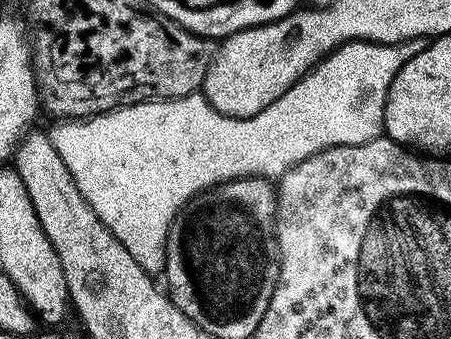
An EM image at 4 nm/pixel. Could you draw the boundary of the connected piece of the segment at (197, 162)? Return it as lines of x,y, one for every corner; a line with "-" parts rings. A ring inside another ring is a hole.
412,38
409,42
396,42
395,44
344,42
333,53
328,54
326,58
322,58
290,90
283,92
283,96
279,96
279,100
275,100
275,104
263,108
263,112
259,112
250,118
232,118
227,116
223,112
216,110
206,100
204,93
198,92
196,94
188,94
182,98
167,98
151,102
140,102
134,106
123,106
120,110
111,110
107,114
97,114
94,118
65,120
57,124
54,130
51,130
51,137
55,151
59,152
63,158
68,171
74,177
75,184
78,185
79,192
86,198
87,204
96,212
99,220
114,234
115,239
119,240
124,248
127,248
127,251
135,258
140,268
152,276
157,276
165,269
165,243
169,240
169,232
173,228
173,223
177,221
185,207
194,198
204,195
205,191
212,190
214,186
219,186
223,182
230,182
236,178
268,178
270,180
277,180
280,179
282,174
287,173
292,166
298,166
300,162
307,160
321,150
326,150
332,146
363,144
372,138
382,137
385,129
385,105
387,104
387,96
389,95
391,84
395,80
395,76
399,76
399,68
403,68
403,64
407,64
407,60
411,60
411,56
423,52
426,44
426,39
423,38

